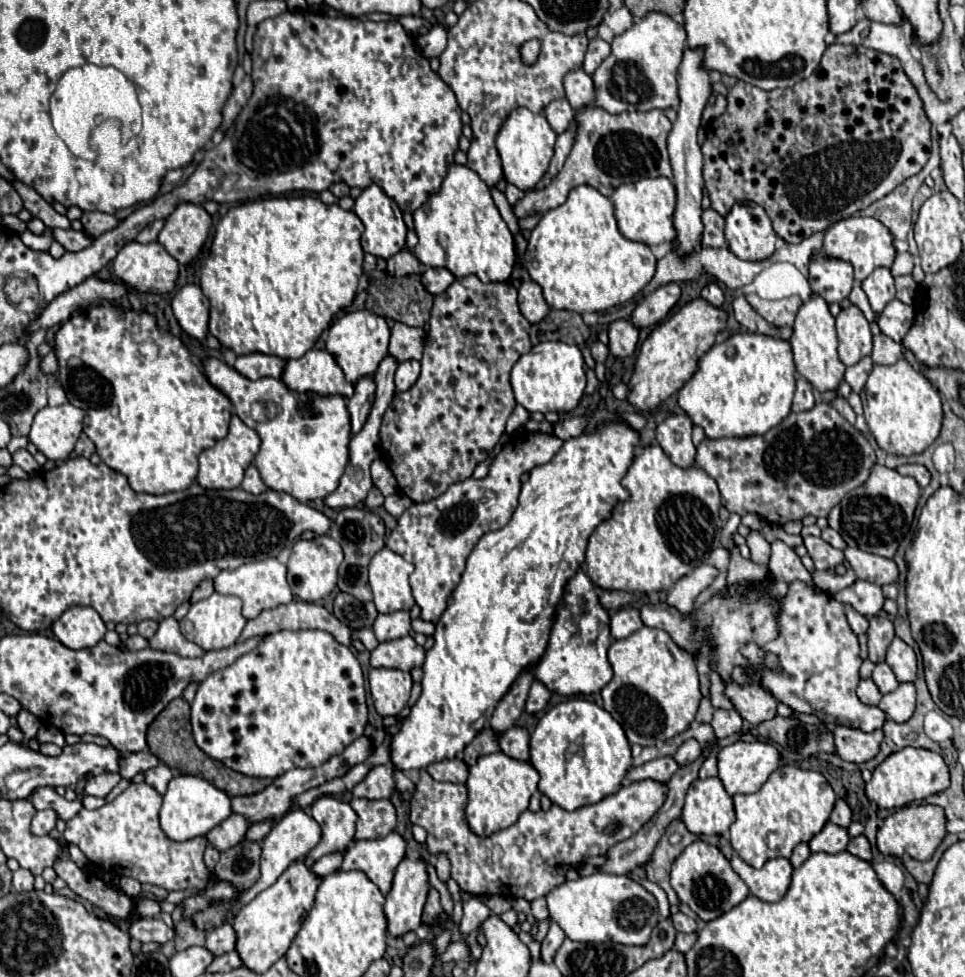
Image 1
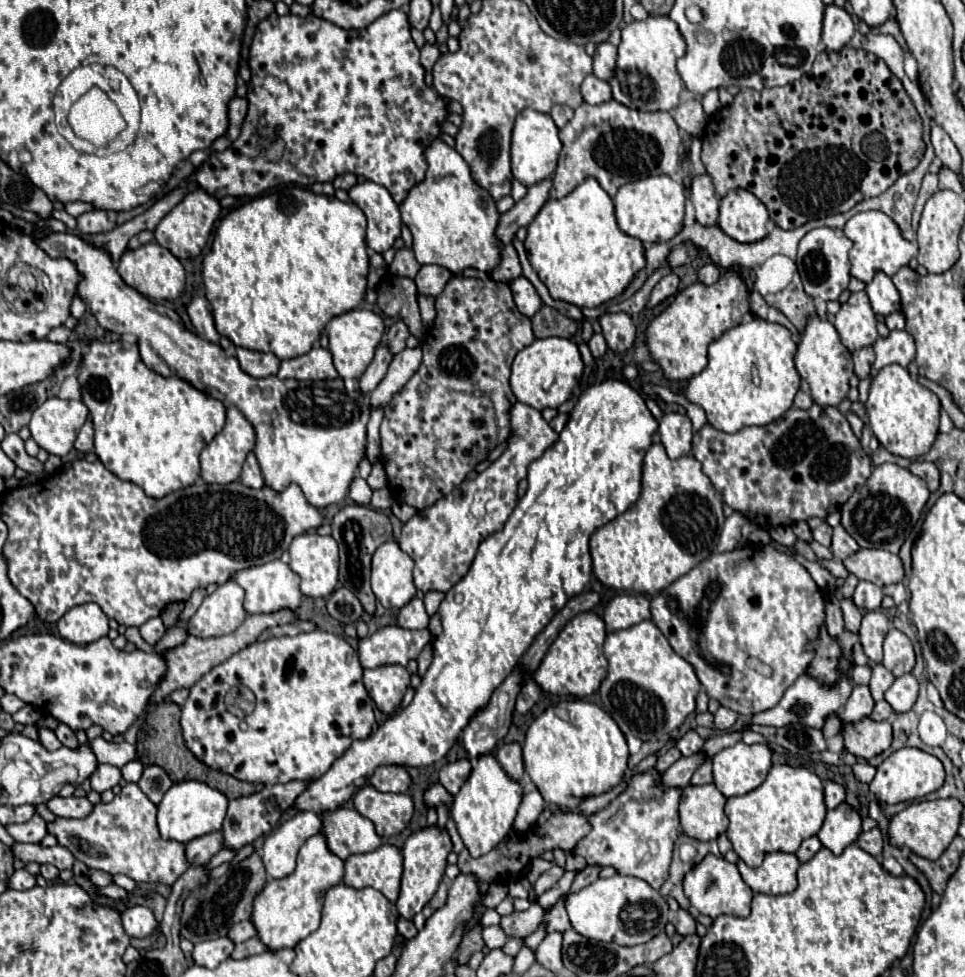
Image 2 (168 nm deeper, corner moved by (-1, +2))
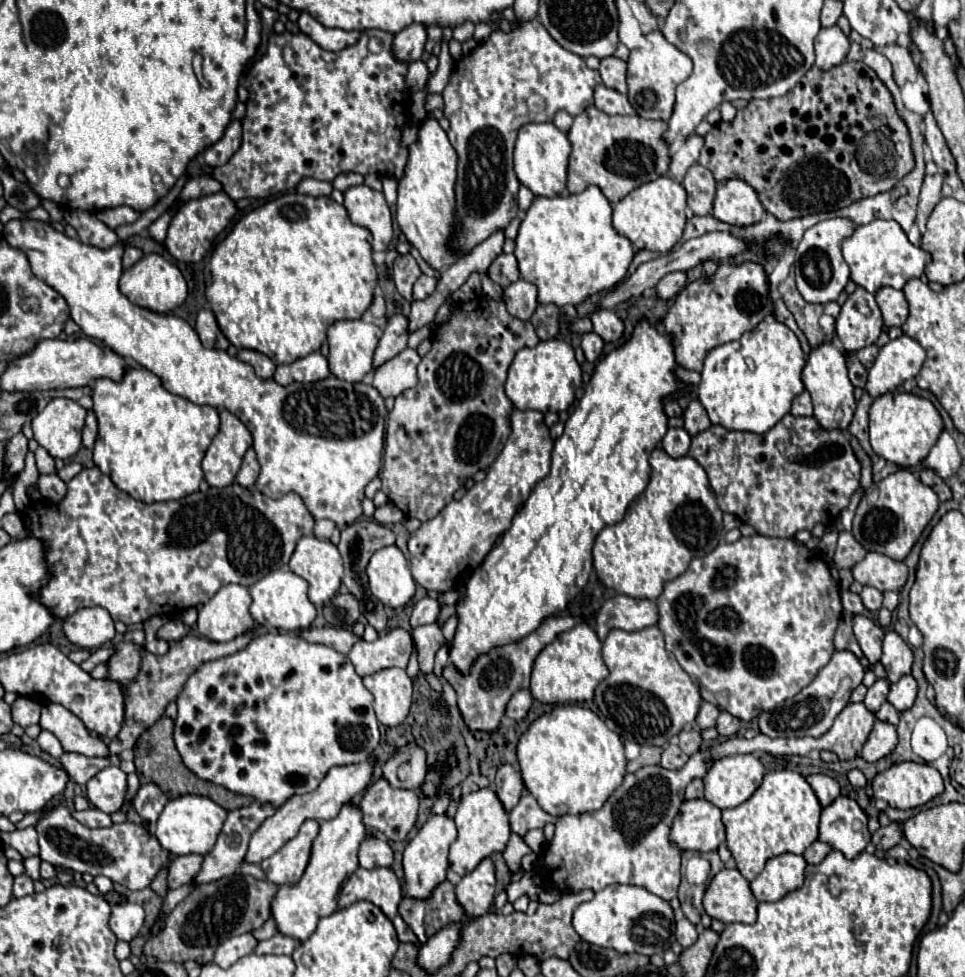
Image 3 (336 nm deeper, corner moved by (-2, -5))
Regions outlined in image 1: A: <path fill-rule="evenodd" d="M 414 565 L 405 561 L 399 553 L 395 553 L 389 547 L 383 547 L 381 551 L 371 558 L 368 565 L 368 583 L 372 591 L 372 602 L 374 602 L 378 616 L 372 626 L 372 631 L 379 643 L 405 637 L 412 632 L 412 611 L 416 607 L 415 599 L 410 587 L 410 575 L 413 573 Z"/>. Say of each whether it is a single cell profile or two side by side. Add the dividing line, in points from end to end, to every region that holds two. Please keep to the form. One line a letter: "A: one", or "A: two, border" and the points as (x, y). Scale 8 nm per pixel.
A: two, border (411, 611), (409, 609), (401, 609), (378, 614)

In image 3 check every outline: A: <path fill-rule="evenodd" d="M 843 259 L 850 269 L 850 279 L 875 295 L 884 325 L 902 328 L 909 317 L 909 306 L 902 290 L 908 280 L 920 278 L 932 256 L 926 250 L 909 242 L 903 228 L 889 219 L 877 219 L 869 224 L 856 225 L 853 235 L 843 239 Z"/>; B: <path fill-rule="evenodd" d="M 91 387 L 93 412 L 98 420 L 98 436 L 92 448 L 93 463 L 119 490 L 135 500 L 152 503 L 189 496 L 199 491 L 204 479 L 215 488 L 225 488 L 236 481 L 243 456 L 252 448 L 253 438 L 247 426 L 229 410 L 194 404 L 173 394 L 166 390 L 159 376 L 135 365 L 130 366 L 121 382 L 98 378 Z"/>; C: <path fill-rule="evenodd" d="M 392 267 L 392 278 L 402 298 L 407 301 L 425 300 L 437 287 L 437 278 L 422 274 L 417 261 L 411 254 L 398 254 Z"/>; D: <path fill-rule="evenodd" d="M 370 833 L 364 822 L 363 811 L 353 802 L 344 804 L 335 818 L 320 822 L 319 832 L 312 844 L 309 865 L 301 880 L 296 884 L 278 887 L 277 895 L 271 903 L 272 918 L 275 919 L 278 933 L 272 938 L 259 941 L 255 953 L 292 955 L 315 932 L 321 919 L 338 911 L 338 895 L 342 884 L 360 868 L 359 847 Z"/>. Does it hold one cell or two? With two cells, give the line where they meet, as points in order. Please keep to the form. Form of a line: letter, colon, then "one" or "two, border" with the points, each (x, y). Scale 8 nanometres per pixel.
A: two, border (901, 291), (894, 287), (884, 286), (875, 294)
B: two, border (219, 409), (218, 430), (201, 461), (204, 478)
C: two, border (421, 273), (412, 285), (411, 296), (413, 300)
D: two, border (278, 933), (295, 937), (301, 943)

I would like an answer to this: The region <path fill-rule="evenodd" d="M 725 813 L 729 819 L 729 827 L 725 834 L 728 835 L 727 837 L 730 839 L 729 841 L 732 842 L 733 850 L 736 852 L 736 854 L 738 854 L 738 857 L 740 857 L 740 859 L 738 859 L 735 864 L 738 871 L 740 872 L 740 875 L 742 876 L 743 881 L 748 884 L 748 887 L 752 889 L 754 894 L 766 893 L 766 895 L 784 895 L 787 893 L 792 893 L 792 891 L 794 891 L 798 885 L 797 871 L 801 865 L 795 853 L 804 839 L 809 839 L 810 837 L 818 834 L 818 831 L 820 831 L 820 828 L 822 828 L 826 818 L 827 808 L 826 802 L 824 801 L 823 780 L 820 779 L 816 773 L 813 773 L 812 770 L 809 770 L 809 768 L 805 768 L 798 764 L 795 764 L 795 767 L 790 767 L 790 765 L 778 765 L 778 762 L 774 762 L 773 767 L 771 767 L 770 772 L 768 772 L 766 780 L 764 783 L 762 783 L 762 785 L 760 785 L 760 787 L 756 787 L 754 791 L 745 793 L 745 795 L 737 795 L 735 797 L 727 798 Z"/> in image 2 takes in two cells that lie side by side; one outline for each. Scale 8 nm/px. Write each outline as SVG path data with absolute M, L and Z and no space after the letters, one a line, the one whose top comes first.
M774 762L766 780L754 791L727 798L725 813L729 827L725 834L732 848L748 867L759 867L767 853L793 853L804 839L817 835L826 818L824 782L809 768Z
M767 853L759 867L748 867L742 859L735 864L754 894L784 895L792 893L798 885L797 871L801 863L793 853Z

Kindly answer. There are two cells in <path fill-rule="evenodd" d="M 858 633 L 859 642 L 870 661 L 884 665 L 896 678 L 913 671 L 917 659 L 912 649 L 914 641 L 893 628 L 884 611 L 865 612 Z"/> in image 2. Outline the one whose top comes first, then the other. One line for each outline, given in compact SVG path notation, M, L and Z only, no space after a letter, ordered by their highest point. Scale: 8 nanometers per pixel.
M868 611L863 614L858 632L860 635L859 642L870 661L876 664L881 664L881 661L883 661L884 639L888 636L891 628L891 620L884 611Z
M893 627L884 639L881 664L890 669L896 678L913 671L917 656L914 657L912 642L914 642L913 639Z

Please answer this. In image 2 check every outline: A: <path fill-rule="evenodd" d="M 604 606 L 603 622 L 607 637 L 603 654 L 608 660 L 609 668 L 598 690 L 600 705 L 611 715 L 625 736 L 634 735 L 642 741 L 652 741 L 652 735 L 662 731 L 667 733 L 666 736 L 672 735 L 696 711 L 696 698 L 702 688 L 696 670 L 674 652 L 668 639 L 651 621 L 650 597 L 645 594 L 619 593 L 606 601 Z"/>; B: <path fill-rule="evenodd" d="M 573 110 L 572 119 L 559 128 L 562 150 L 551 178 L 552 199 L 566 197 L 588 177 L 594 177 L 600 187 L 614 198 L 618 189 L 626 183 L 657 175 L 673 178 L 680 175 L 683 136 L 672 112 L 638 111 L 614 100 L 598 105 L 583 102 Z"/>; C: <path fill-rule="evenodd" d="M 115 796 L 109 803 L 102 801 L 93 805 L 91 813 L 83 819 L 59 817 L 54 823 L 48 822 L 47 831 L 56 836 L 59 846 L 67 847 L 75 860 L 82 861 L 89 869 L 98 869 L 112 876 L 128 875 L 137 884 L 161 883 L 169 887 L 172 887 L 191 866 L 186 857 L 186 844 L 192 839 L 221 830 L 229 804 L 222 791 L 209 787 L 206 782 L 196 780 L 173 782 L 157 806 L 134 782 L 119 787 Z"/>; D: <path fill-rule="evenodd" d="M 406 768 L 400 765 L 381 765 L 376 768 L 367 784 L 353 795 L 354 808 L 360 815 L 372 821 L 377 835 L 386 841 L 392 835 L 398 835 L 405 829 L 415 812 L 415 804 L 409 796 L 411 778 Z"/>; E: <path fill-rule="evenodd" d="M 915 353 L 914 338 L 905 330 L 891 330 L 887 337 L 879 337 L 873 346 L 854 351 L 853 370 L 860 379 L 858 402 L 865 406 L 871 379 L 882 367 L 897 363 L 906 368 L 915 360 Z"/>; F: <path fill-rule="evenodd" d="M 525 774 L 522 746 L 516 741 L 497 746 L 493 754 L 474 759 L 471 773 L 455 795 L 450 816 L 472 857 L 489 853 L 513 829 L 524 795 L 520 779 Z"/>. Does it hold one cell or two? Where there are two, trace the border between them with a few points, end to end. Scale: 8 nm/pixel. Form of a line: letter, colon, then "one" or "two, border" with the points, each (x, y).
A: two, border (650, 619), (647, 618), (627, 628), (613, 630), (607, 634)
B: one
C: two, border (157, 806), (156, 823), (159, 834), (163, 838), (177, 840), (185, 844)
D: two, border (367, 784), (371, 784), (381, 792), (407, 793)
E: two, border (873, 346), (874, 360), (869, 374), (860, 381)
F: two, border (494, 753), (502, 769), (518, 780)

